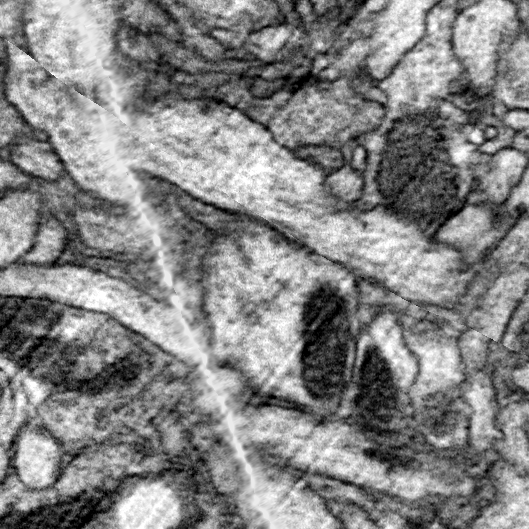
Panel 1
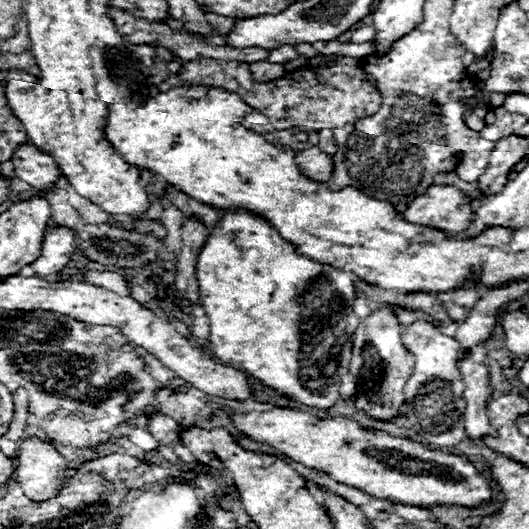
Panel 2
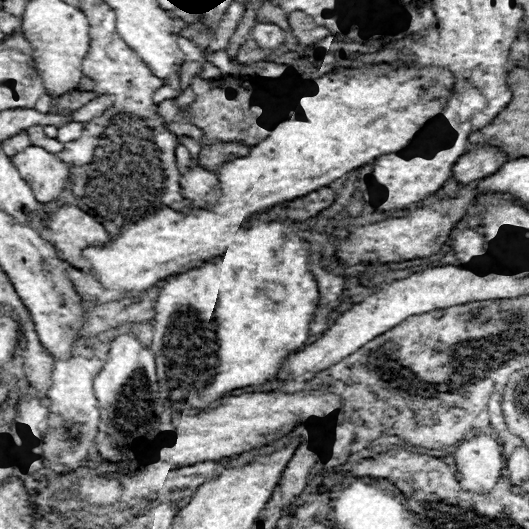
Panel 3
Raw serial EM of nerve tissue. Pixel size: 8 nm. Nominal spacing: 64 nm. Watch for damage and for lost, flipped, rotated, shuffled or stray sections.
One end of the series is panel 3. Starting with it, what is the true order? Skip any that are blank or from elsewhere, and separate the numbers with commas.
3, 1, 2

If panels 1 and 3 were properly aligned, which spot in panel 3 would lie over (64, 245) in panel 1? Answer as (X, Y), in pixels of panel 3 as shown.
(452, 247)

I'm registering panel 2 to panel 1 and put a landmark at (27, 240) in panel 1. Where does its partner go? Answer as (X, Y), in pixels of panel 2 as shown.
(29, 254)

